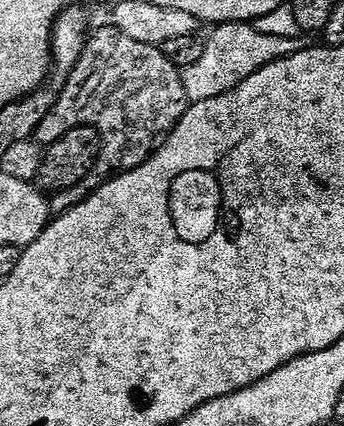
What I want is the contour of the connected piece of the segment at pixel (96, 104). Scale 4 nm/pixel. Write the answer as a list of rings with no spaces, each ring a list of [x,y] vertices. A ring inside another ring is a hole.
[[[108,26],[108,28],[101,29],[96,36],[92,35],[90,39],[88,39],[87,44],[83,47],[81,58],[77,62],[77,66],[75,68],[99,68],[99,70],[101,70],[103,66],[123,66],[123,84],[91,84],[91,88],[74,93],[73,108],[74,104],[76,108],[76,112],[75,108],[73,112],[74,119],[76,116],[76,121],[83,122],[88,119],[86,118],[87,112],[89,115],[91,115],[91,118],[89,118],[90,123],[95,125],[102,135],[102,148],[100,150],[99,160],[96,162],[96,165],[93,166],[92,172],[86,178],[84,178],[82,185],[80,187],[70,189],[69,196],[71,196],[70,203],[72,205],[79,204],[81,201],[86,200],[90,193],[101,187],[101,185],[110,180],[112,176],[120,172],[132,172],[134,168],[140,168],[142,164],[144,164],[145,161],[147,161],[148,158],[151,157],[151,155],[156,152],[159,147],[161,147],[161,145],[166,144],[167,135],[170,134],[173,125],[177,122],[181,122],[181,118],[185,113],[187,113],[189,107],[189,101],[185,92],[185,82],[183,81],[183,74],[180,65],[174,64],[173,61],[171,61],[171,59],[169,59],[167,55],[163,53],[162,47],[153,44],[146,44],[145,42],[137,42],[137,38],[131,38],[129,34],[125,34],[119,28]]]

